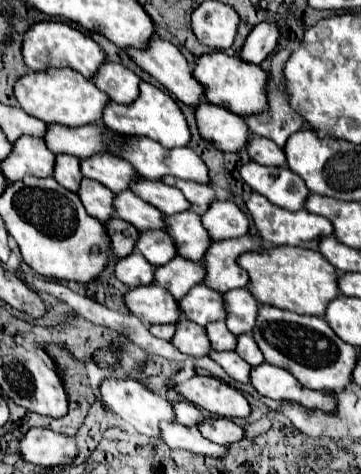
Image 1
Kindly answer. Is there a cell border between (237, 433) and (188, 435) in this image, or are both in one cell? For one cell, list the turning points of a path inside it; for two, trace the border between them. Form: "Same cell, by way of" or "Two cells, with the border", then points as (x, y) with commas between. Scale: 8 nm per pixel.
Two cells, with the border (197, 427), (199, 429), (199, 432), (201, 432), (201, 434), (205, 438), (207, 438), (207, 440), (212, 440), (215, 444), (220, 444), (227, 447)

